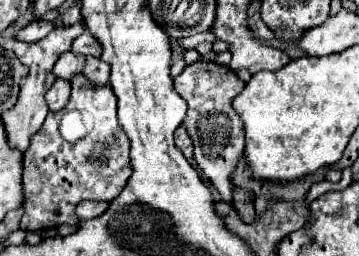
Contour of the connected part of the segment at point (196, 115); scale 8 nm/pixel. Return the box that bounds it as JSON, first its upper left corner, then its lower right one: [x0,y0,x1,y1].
[174,60,244,204]

